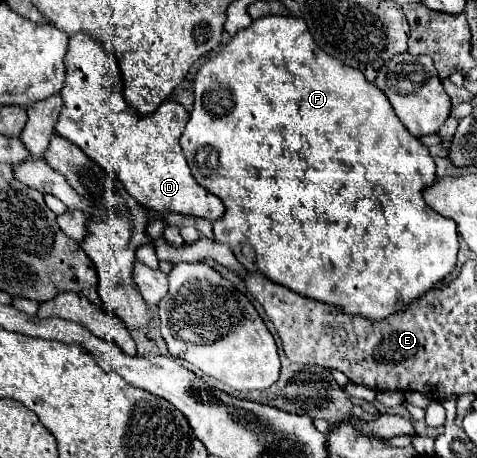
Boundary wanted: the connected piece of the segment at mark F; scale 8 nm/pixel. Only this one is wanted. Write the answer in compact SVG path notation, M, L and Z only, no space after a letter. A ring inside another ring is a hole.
M264 16L254 20L248 28L238 30L214 58L210 58L194 78L194 108L190 112L190 120L186 130L180 136L180 146L184 158L192 170L192 176L200 186L208 192L216 194L224 206L226 214L214 222L214 236L216 242L228 242L234 248L238 260L246 266L246 270L258 270L266 278L296 290L308 298L340 306L346 314L364 316L372 320L386 318L396 310L404 310L404 306L424 294L440 280L444 280L456 266L456 252L458 252L458 230L450 218L444 218L436 210L432 210L422 192L430 188L436 180L436 166L428 152L428 148L404 130L404 124L392 114L392 106L384 92L368 82L360 70L346 66L344 62L324 54L308 32L304 20L294 16ZM242 244L250 244L256 252L254 260L248 260L242 254Z

